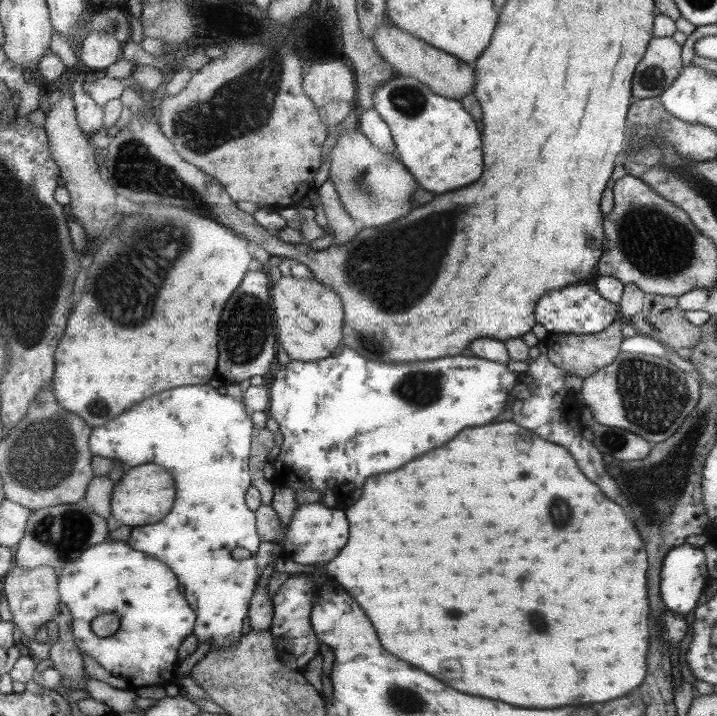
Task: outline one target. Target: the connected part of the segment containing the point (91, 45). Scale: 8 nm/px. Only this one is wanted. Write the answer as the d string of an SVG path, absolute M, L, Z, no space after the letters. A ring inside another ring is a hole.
M90 31L83 37L80 60L95 71L105 71L122 55L123 43L104 31Z

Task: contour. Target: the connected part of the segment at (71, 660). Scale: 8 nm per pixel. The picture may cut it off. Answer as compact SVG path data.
M60 604L58 614L53 622L59 627L57 641L47 650L50 660L54 662L53 667L60 670L60 674L64 674L64 679L71 684L74 690L86 690L83 657L74 642L74 630L72 630L74 618L66 604Z

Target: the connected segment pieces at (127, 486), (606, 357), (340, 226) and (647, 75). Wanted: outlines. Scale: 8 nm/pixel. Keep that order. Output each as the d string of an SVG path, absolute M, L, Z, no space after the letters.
M156 464L130 468L132 470L113 489L112 516L126 526L146 526L160 522L172 510L172 504L176 498L172 476L162 466L156 466Z
M616 318L615 321L598 334L564 334L564 333L547 333L544 338L547 355L556 366L568 370L568 374L586 377L598 372L598 370L612 364L614 359L621 352L622 326L624 319Z
M330 178L318 188L318 195L324 204L328 228L333 235L333 245L344 245L358 235L354 220L344 209L336 186Z
M672 37L652 38L634 76L634 99L658 98L682 73L682 46Z

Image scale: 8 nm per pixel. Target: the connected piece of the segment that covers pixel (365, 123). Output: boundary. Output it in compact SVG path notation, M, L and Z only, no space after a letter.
M370 107L366 111L359 110L358 127L380 150L397 154L391 130L376 109Z

